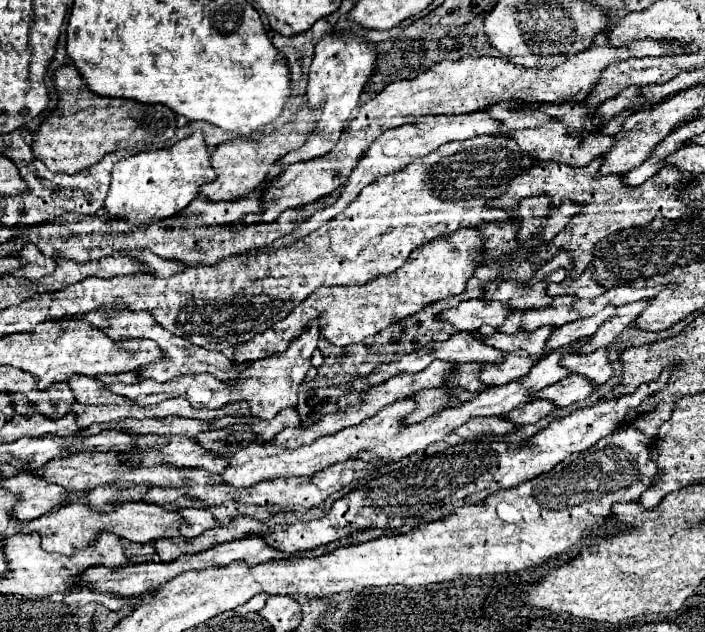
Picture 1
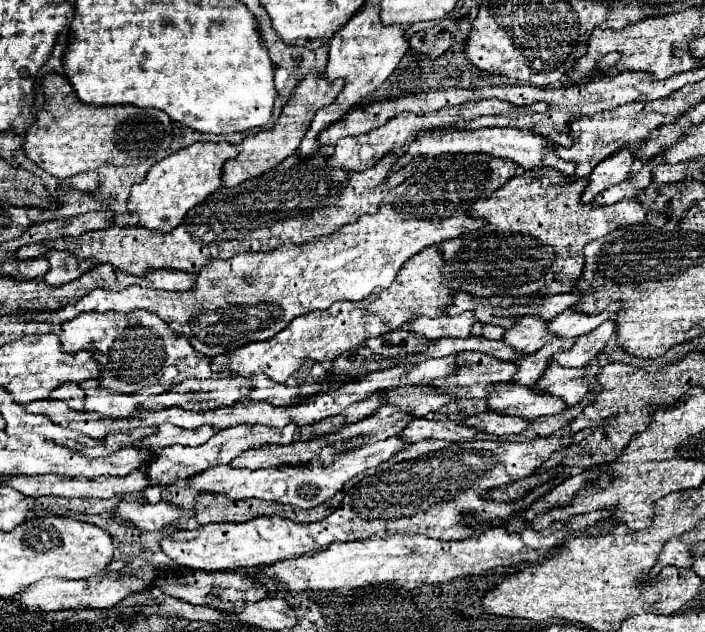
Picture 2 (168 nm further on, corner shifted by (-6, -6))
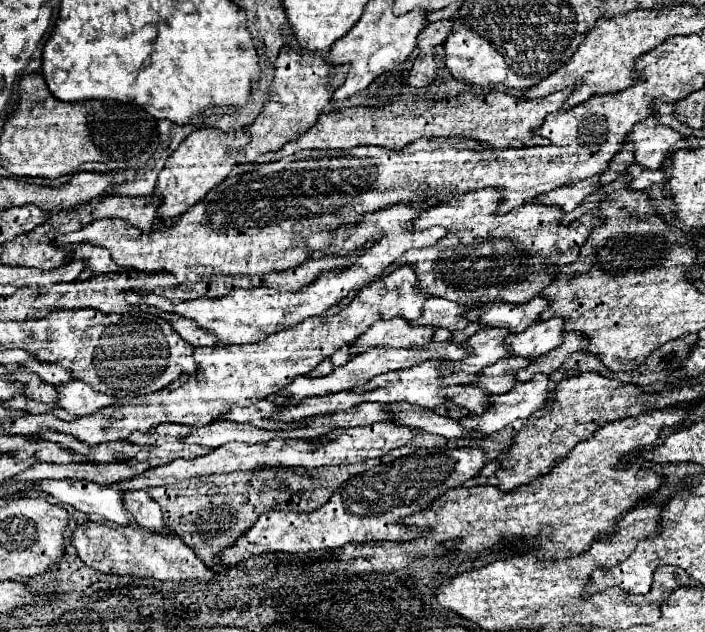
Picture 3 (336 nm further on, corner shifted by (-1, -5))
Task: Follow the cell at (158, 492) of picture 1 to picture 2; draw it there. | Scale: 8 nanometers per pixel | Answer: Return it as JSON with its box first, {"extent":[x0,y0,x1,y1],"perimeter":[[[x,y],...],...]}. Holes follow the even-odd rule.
{"extent":[188,437,408,509],"perimeter":[[[390,437],[378,443],[362,445],[358,449],[352,449],[350,453],[342,453],[342,457],[334,457],[334,461],[326,467],[318,469],[238,469],[230,465],[218,465],[214,469],[206,469],[198,475],[194,475],[188,485],[194,491],[206,491],[206,493],[222,493],[230,499],[246,499],[246,497],[256,497],[256,499],[270,499],[276,503],[290,503],[300,509],[312,509],[320,505],[322,501],[334,497],[338,491],[342,491],[344,483],[348,483],[352,477],[364,473],[364,469],[378,467],[380,463],[388,461],[392,455],[398,451],[406,449],[408,443],[400,437]]]}

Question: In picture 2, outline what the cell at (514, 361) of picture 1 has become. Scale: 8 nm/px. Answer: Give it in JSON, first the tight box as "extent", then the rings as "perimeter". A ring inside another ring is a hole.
{"extent":[436,351,516,399],"perimeter":[[[462,351],[456,355],[456,371],[444,377],[436,389],[456,399],[486,399],[490,385],[506,383],[516,373],[516,365],[484,353]]]}

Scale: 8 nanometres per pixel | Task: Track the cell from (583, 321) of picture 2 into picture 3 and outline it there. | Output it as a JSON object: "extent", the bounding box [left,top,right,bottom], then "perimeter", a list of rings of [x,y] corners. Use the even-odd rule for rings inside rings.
{"extent":[509,318,563,358],"perimeter":[[[549,318],[535,322],[525,332],[509,336],[509,352],[523,358],[535,358],[555,350],[563,342],[563,322],[561,318]]]}

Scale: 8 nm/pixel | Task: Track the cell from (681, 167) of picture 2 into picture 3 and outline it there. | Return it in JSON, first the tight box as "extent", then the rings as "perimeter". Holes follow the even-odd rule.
{"extent":[627,164,665,190],"perimeter":[[[631,164],[627,168],[627,172],[633,176],[633,180],[629,184],[631,190],[647,190],[651,184],[665,180],[663,170],[649,170],[649,168],[643,168],[643,166],[637,166],[637,164]]]}

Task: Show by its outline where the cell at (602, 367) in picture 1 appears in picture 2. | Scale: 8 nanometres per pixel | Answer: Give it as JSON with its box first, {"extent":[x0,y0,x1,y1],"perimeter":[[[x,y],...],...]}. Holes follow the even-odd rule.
{"extent":[534,363,590,407],"perimeter":[[[550,363],[546,373],[542,373],[542,377],[538,379],[538,383],[534,387],[536,387],[536,391],[552,393],[554,397],[562,399],[564,405],[574,407],[588,395],[590,385],[586,381],[584,367],[566,369],[566,367],[560,367],[558,363]]]}

